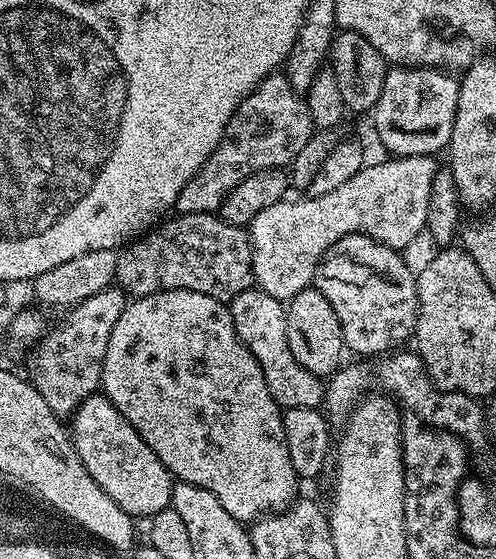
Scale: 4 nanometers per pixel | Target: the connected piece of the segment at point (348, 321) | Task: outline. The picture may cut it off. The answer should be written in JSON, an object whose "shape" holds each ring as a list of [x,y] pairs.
{"shape":[[[351,234],[338,244],[334,244],[316,266],[314,279],[315,289],[330,300],[330,308],[338,316],[338,324],[342,324],[344,345],[356,354],[376,354],[384,356],[397,348],[403,347],[404,342],[413,337],[416,332],[416,313],[418,312],[418,288],[414,270],[404,263],[405,255],[398,250],[392,250],[386,244],[374,240],[365,234]]]}

